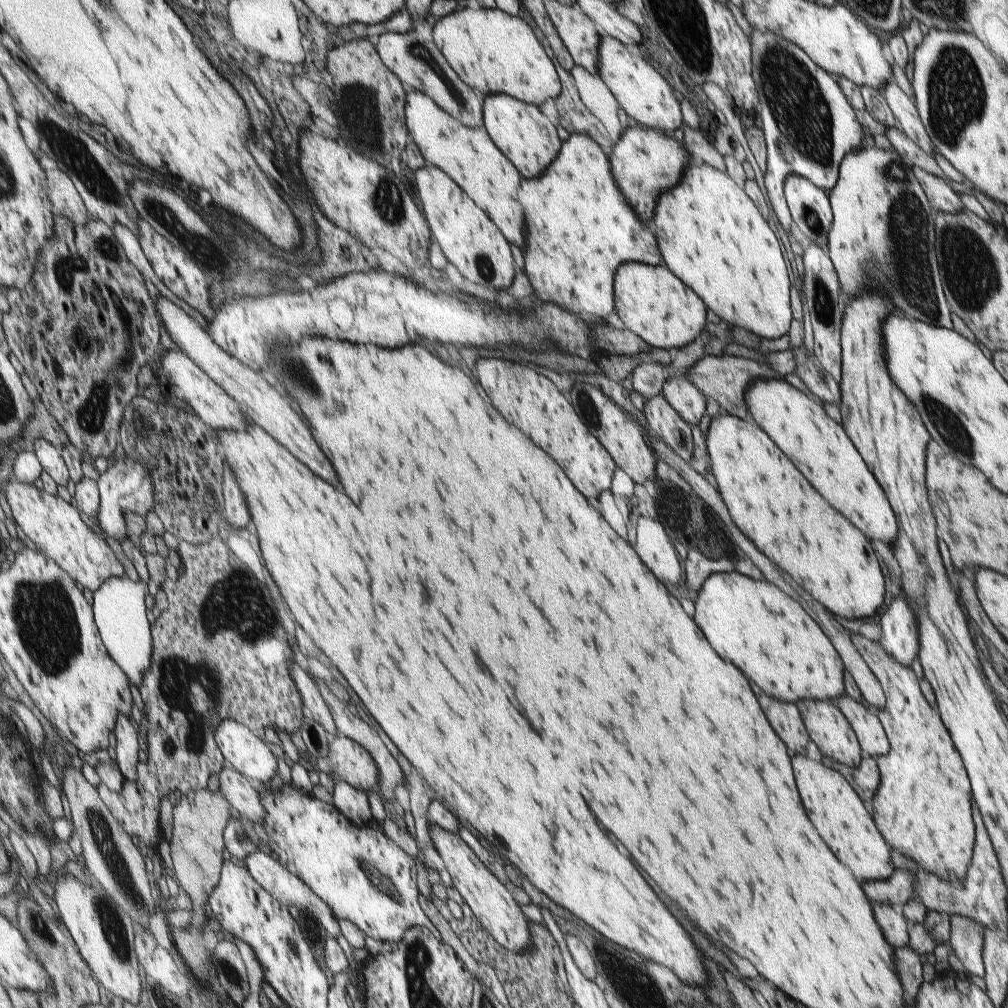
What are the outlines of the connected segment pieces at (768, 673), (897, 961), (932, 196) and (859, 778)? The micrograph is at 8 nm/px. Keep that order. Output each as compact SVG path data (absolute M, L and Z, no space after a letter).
M739 571L731 573L711 574L695 595L696 614L700 618L700 626L704 626L704 634L712 638L712 646L728 658L728 662L736 662L752 682L756 682L762 692L774 696L783 703L794 703L802 700L835 701L845 694L848 676L842 659L830 639L820 630L820 626L804 612L804 608L786 596L778 586L768 581L756 581Z
M906 946L896 949L893 961L904 991L906 1004L914 1005L918 991L924 984L922 978L923 959L910 946Z
M919 166L912 168L917 183L920 184L921 189L926 193L929 203L935 211L942 211L943 213L956 214L963 209L962 201L946 182L946 178L938 178Z
M863 754L861 763L856 769L851 769L846 765L840 764L831 758L822 756L822 763L826 767L838 771L844 778L852 782L852 786L860 786L864 790L872 790L875 793L880 786L881 776L877 765L877 759L870 755Z

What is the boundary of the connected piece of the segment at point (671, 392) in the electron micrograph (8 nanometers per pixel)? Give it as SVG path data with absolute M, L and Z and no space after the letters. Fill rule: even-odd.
M675 377L665 381L662 396L692 427L702 420L706 412L703 391L686 377Z

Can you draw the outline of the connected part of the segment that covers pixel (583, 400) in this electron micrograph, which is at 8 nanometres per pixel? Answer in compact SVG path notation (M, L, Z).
M573 380L572 390L572 406L575 413L583 420L586 429L595 436L602 446L608 451L608 454L614 459L616 466L622 468L633 482L636 484L644 484L648 480L656 479L656 460L654 450L650 451L644 433L636 420L628 418L623 410L610 398L602 393L600 387Z

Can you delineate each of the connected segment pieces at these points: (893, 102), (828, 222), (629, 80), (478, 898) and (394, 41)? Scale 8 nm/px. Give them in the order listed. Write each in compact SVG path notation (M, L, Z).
M894 80L884 84L881 92L906 136L916 142L926 154L934 156L936 154L934 145L910 97L904 94Z
M788 175L783 189L789 211L791 212L794 224L798 226L798 230L806 238L810 238L812 243L826 247L828 231L833 223L833 210L831 209L828 192L800 175Z
M604 33L599 51L598 74L600 78L610 89L624 112L628 116L632 116L639 126L654 130L658 128L665 134L670 134L682 126L684 120L680 114L680 104L678 104L672 88L648 62L644 62L640 56L630 54L626 44L606 33Z
M432 823L429 829L433 847L442 857L454 887L463 898L462 902L470 906L484 930L488 930L491 938L510 952L528 949L531 941L529 922L526 922L520 906L516 904L510 891L486 868L486 865L474 854L460 835Z
M410 28L406 33L382 33L375 49L382 62L403 83L407 90L416 90L429 96L444 112L466 126L482 126L482 100L476 91L467 85L444 58L434 40L425 38L419 31Z

